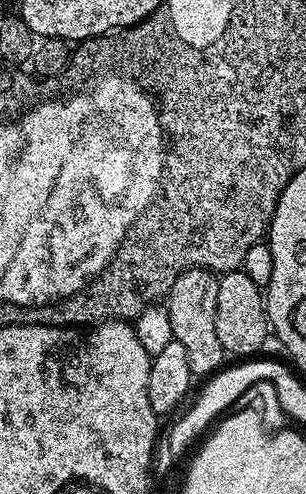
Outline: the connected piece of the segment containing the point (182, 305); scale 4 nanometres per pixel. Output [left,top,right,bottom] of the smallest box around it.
[166,268,226,377]

